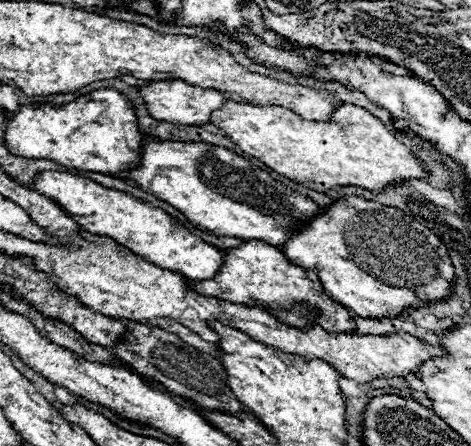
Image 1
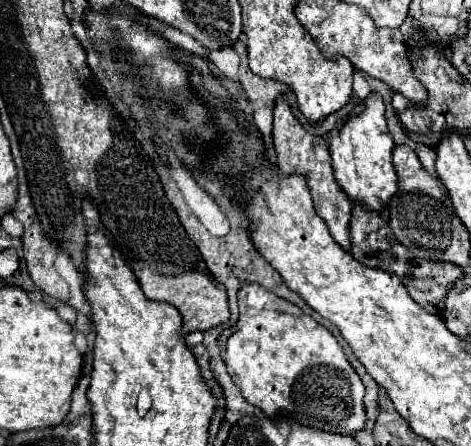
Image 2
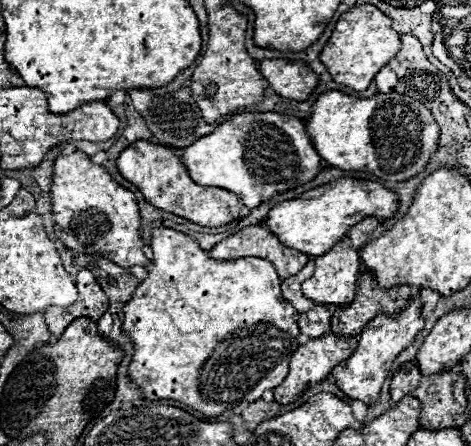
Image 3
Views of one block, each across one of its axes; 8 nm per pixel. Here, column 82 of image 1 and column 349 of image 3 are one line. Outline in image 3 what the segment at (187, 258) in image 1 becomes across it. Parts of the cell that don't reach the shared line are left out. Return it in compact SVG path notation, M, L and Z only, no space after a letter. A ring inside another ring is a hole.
M338 178L336 182L304 192L300 198L276 204L270 210L268 218L264 220L264 226L270 232L274 232L284 246L290 246L308 256L320 256L328 252L332 246L336 246L344 238L348 228L352 228L352 224L370 216L386 220L392 218L396 212L398 212L396 192L370 180Z

